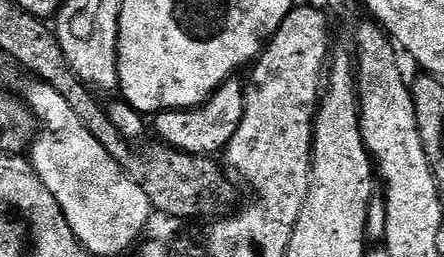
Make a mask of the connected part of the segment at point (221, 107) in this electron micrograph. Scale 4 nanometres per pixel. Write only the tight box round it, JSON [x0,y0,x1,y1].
[155,78,245,157]

